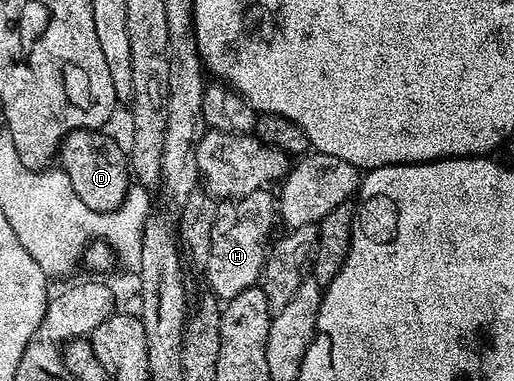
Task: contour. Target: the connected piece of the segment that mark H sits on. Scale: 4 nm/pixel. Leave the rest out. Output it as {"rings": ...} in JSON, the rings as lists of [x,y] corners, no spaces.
{"rings":[[[264,189],[241,197],[223,201],[216,206],[213,217],[213,241],[209,261],[205,268],[210,294],[220,301],[232,299],[249,287],[260,282],[263,261],[267,258],[267,233],[271,222],[277,219],[277,203],[272,192]]]}

